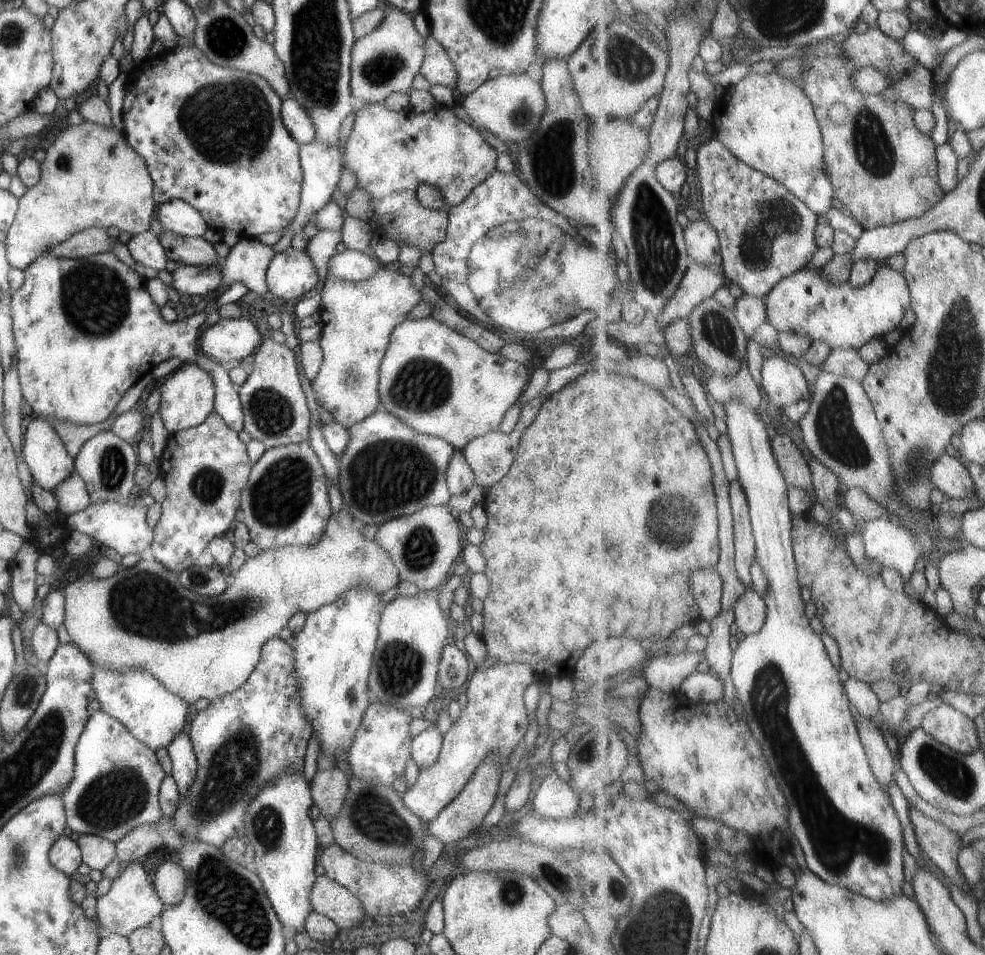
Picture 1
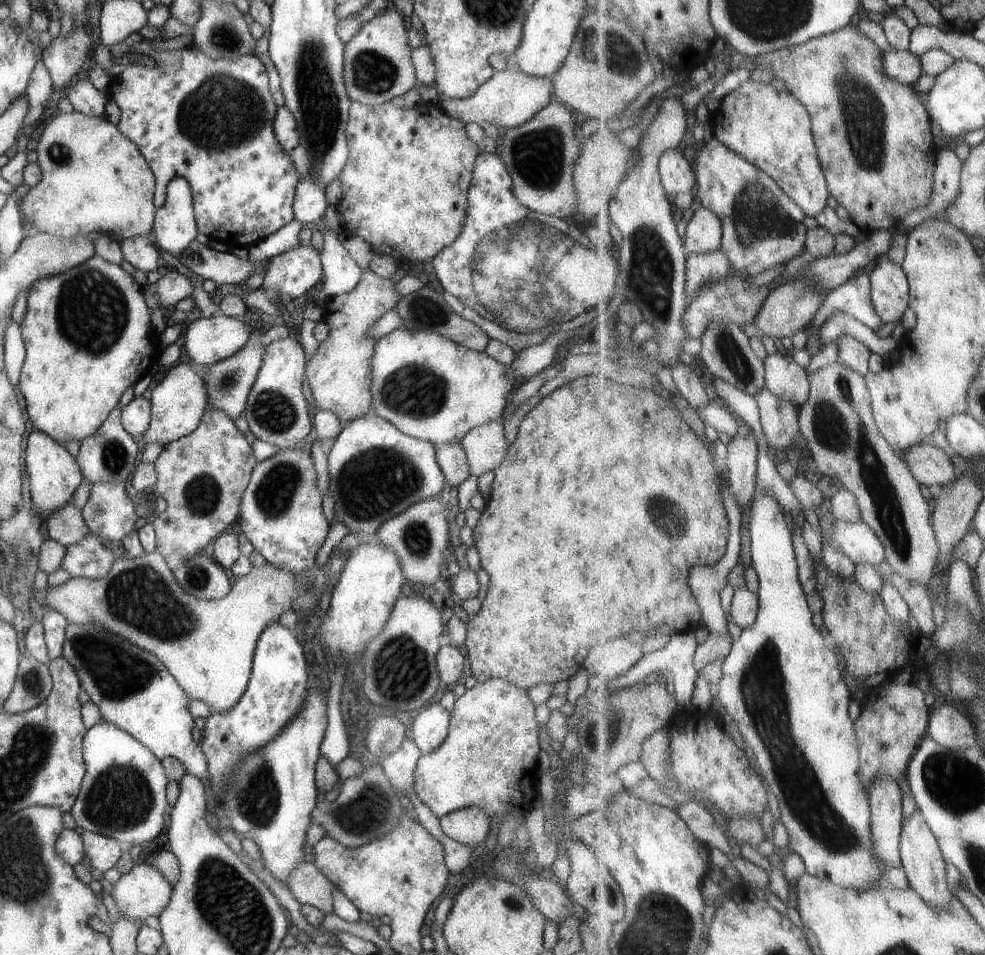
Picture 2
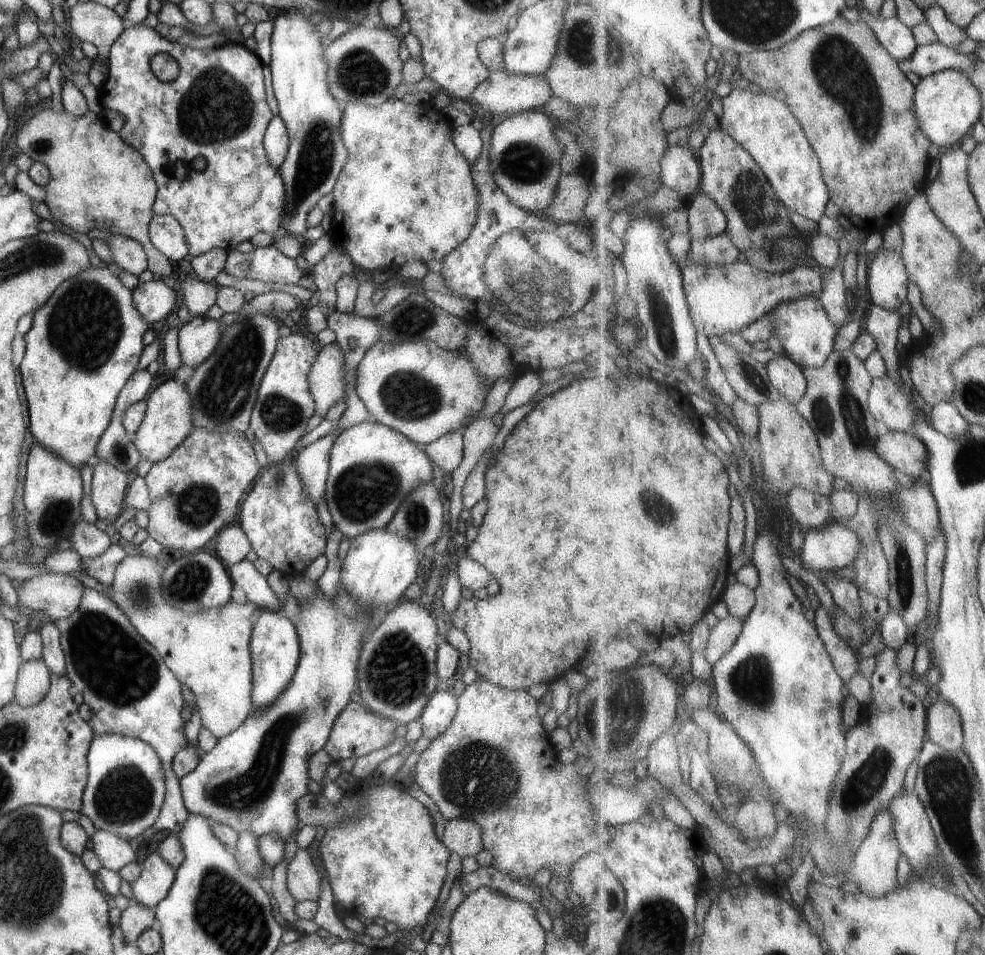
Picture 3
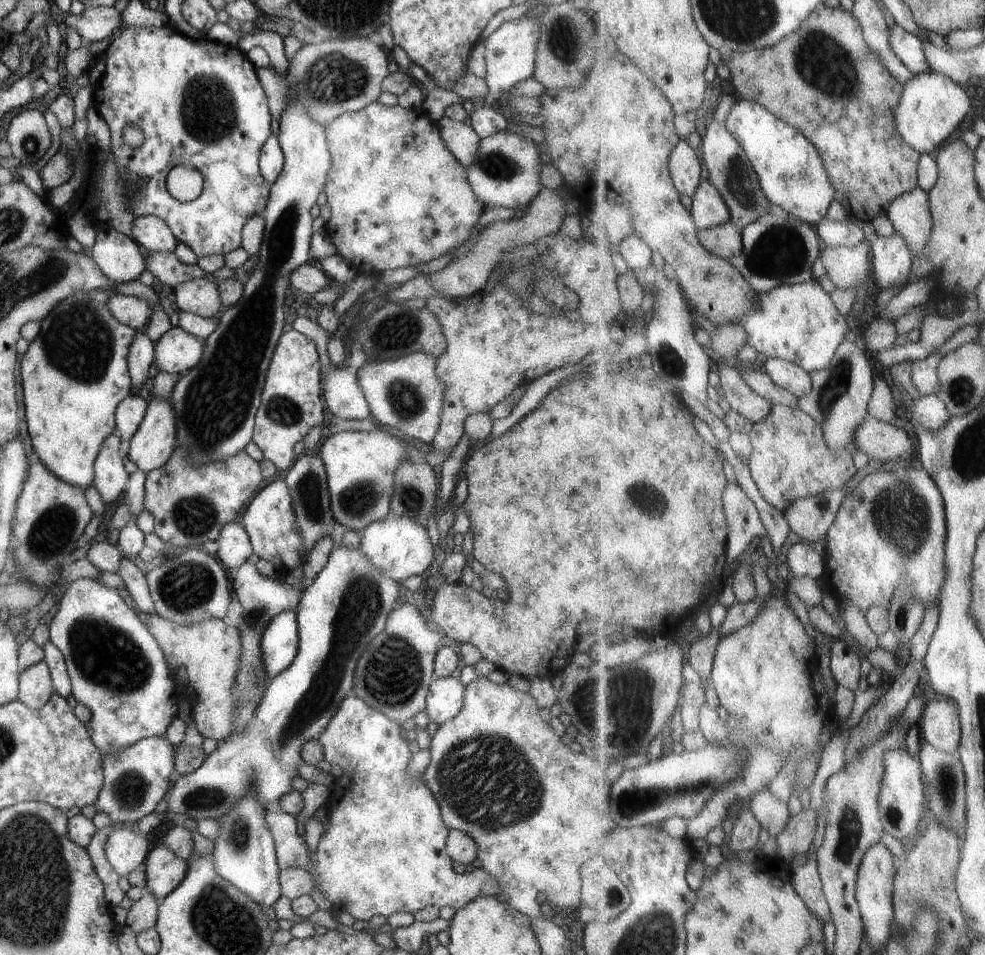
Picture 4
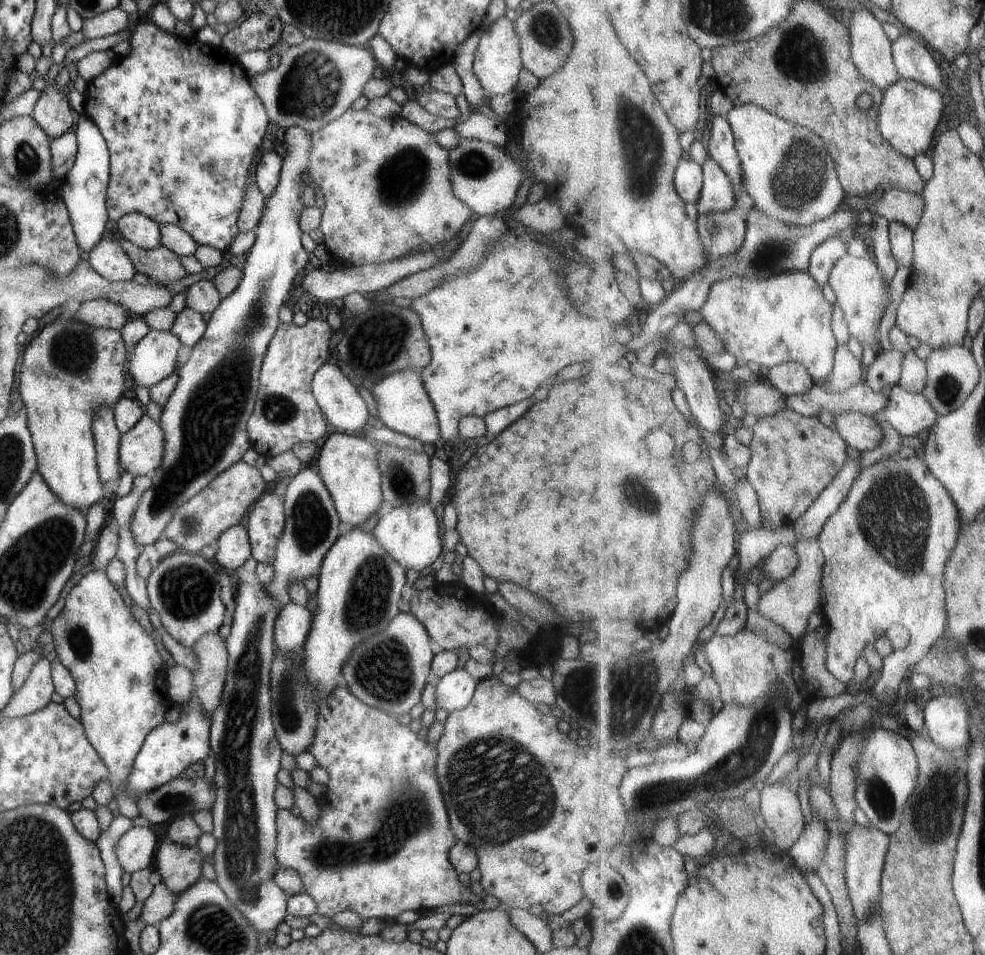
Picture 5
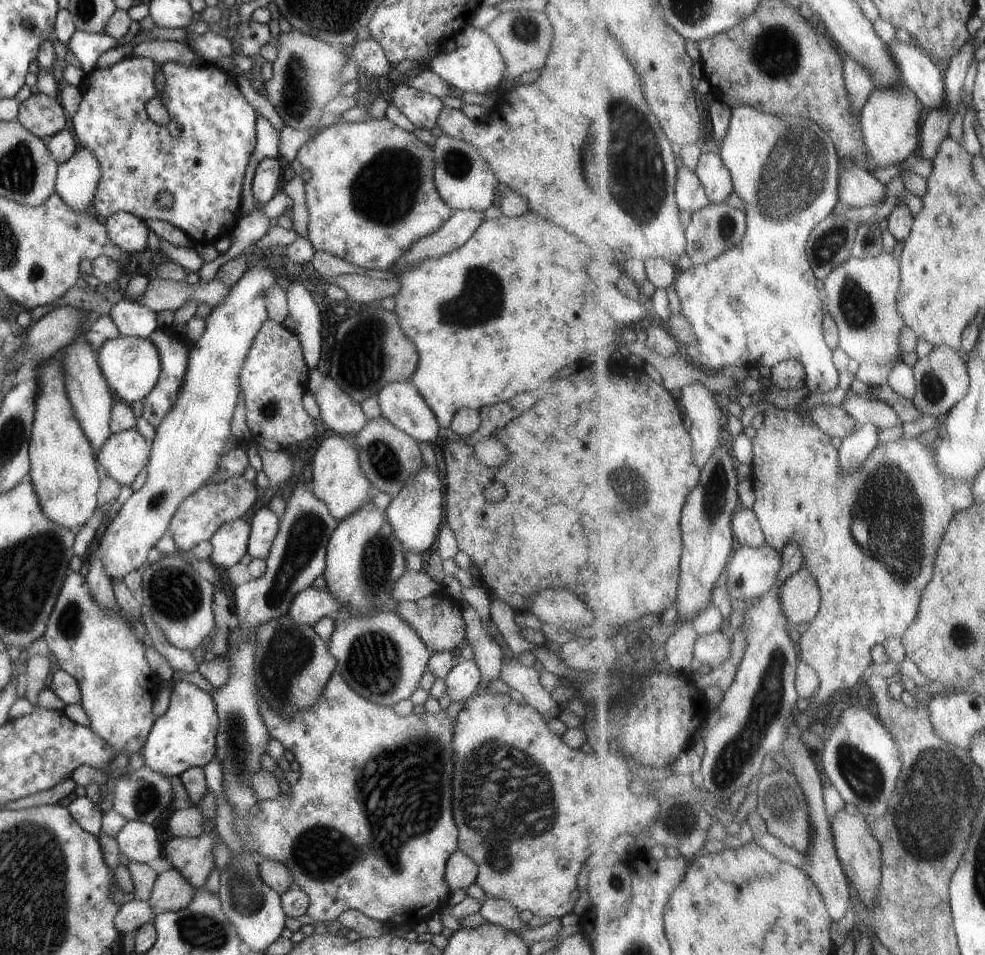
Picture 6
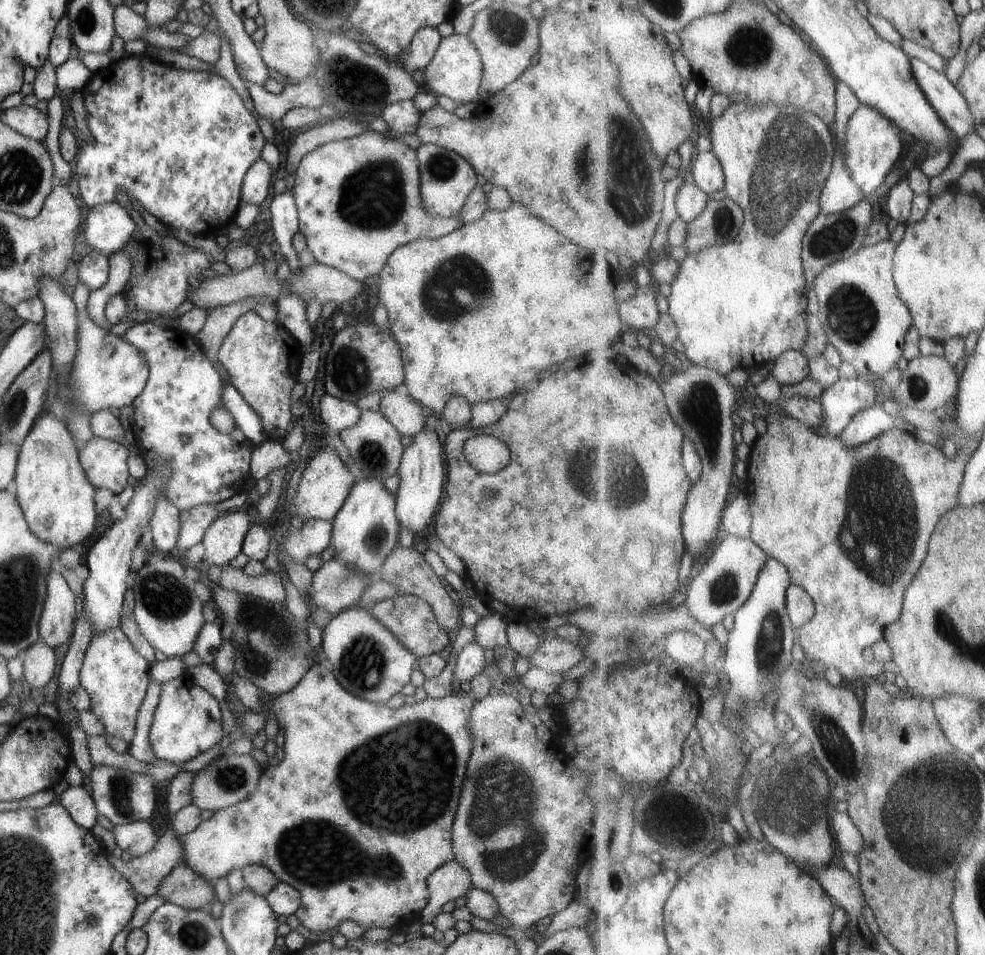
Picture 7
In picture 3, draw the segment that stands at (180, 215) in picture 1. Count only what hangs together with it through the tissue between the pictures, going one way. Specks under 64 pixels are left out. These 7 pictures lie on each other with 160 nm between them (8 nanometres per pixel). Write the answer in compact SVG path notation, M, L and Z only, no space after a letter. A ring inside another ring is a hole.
M152 215L147 226L149 241L170 262L179 262L187 255L183 228L169 215Z

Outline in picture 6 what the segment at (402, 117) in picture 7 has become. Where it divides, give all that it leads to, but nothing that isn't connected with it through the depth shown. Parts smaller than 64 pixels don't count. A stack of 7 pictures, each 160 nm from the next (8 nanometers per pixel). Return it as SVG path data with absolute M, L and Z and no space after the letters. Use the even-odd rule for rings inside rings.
M398 84L391 94L391 102L399 113L417 129L430 130L435 127L435 118L443 107L441 100L431 94L421 94L407 84Z

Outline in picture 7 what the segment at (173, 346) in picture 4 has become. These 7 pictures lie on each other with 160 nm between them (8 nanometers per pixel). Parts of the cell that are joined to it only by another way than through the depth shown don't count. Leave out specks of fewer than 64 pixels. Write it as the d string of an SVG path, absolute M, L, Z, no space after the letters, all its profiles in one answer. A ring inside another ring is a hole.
M77 281L71 300L77 311L76 353L72 371L65 384L70 388L72 399L79 403L90 415L99 409L109 409L116 413L122 406L129 406L144 389L148 366L143 353L123 337L95 324L86 311L86 300L90 290Z

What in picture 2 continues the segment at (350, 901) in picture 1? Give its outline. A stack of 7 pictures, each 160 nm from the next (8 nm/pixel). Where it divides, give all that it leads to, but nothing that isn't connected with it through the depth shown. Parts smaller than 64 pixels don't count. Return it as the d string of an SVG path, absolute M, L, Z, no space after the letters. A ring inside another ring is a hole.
M303 862L290 872L288 890L301 905L311 905L325 915L333 914L331 891L334 884L325 878L317 863Z

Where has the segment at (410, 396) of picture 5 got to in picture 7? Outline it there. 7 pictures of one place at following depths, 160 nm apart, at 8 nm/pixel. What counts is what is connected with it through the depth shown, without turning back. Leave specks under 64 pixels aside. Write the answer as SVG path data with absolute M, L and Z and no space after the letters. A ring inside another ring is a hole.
M403 389L386 391L379 399L378 411L400 435L413 436L432 423L431 414Z

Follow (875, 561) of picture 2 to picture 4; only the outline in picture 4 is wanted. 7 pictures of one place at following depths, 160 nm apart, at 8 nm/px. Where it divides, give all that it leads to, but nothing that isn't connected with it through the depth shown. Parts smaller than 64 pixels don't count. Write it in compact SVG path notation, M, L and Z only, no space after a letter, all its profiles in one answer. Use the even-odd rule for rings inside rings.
M803 542L793 544L786 557L788 568L793 575L822 579L826 572L824 554L818 553Z

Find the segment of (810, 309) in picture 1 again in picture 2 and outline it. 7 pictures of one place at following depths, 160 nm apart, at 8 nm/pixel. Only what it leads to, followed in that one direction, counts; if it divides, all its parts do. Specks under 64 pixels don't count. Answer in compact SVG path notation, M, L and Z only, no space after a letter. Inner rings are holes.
M886 254L869 270L875 312L884 324L903 318L910 307L910 282L902 265L891 262Z

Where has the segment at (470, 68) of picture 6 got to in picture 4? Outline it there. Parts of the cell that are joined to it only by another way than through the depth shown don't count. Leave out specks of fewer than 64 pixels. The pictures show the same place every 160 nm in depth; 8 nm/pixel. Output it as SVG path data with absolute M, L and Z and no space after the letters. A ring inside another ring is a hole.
M525 16L503 22L484 41L485 76L483 76L483 80L485 80L487 88L485 98L488 104L493 103L499 97L505 97L513 84L532 77L537 38L539 38L539 26L535 24L533 17Z

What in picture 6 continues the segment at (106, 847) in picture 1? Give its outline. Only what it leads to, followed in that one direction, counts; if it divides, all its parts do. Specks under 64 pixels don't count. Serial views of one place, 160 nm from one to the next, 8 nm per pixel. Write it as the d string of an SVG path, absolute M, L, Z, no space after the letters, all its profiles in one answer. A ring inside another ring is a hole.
M125 822L117 832L115 842L119 853L138 864L148 864L160 856L157 834L148 823Z

